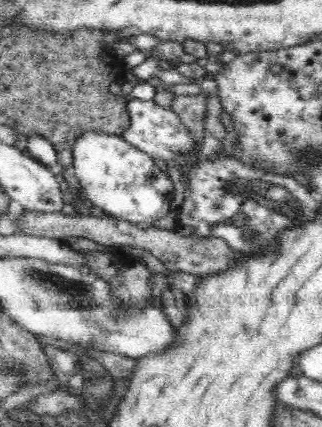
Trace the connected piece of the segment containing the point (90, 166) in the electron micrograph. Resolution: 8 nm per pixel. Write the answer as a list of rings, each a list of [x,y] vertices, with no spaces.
[[[103,131],[83,133],[81,138],[75,140],[73,159],[75,176],[84,190],[83,195],[95,206],[102,208],[107,216],[129,221],[134,225],[151,226],[154,221],[171,212],[169,204],[171,204],[174,187],[164,167],[149,154],[126,142],[122,136],[103,133]]]

